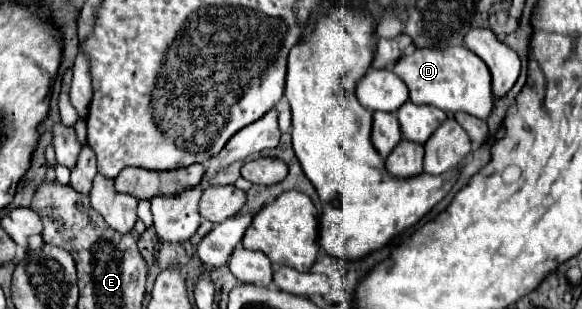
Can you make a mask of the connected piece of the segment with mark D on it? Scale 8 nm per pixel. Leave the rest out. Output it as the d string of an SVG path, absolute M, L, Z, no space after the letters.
M445 47L445 49L415 49L403 55L395 63L393 73L409 87L409 99L413 103L435 105L443 111L467 111L479 119L487 119L493 109L491 75L487 65L467 47Z

